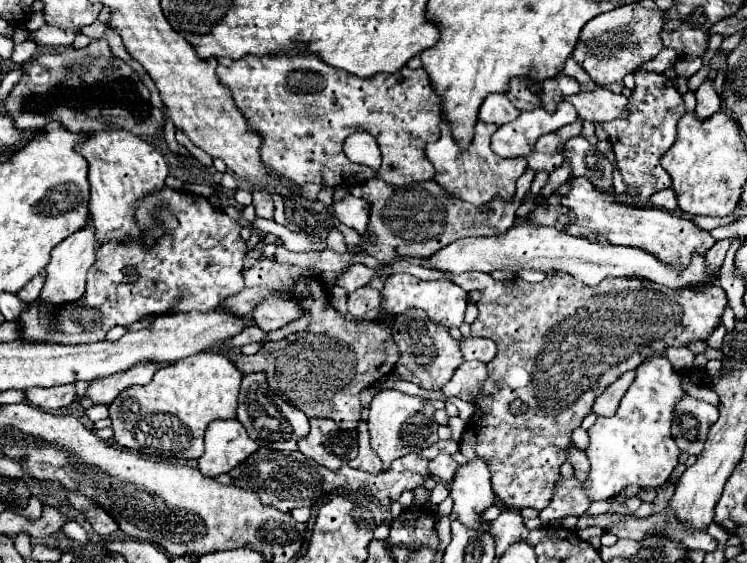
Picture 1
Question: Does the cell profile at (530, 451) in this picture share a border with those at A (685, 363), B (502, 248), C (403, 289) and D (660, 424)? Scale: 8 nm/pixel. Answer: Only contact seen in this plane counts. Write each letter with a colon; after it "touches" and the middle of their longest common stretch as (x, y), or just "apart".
A: touches (675, 346)
B: touches (621, 277)
C: touches (452, 281)
D: touches (648, 357)

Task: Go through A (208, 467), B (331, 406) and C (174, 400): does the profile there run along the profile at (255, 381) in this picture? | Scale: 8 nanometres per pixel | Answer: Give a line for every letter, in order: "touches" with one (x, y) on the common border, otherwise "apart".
A: touches (247, 433)
B: touches (277, 394)
C: touches (238, 396)

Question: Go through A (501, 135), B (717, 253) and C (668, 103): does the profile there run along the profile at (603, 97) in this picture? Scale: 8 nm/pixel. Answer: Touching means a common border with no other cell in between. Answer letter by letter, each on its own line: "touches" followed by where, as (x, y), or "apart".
A: touches (573, 107)
B: apart
C: touches (619, 117)

